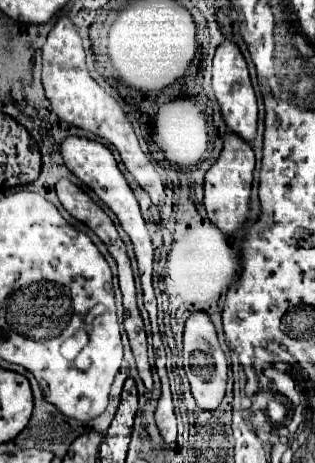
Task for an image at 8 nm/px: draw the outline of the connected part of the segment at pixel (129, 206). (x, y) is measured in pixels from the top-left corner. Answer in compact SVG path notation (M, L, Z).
M66 136L60 144L60 154L64 158L64 164L68 166L68 170L78 176L86 186L90 186L96 196L118 216L120 226L124 228L124 232L130 236L132 246L134 246L134 254L136 254L136 262L138 262L138 272L140 272L140 280L142 280L142 292L144 292L144 308L150 314L150 322L152 322L152 340L156 342L156 350L158 352L158 342L160 340L160 332L158 332L158 324L156 324L156 298L154 298L154 290L152 290L152 262L154 262L154 250L152 250L152 242L146 230L146 224L142 220L140 208L138 208L138 200L134 196L134 192L130 190L124 174L120 172L114 154L100 142L96 140L88 140L88 138L80 138L80 136Z

